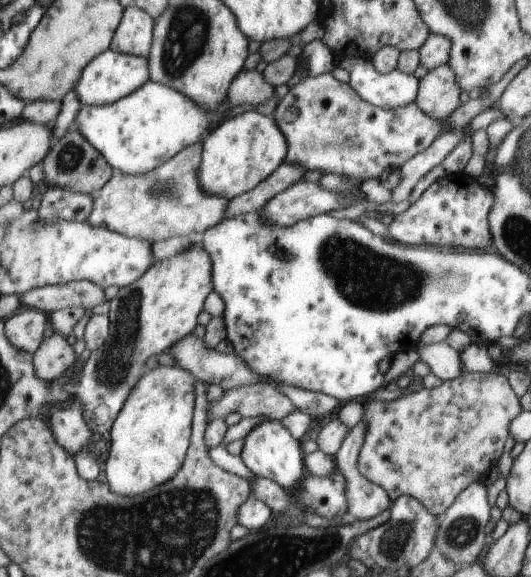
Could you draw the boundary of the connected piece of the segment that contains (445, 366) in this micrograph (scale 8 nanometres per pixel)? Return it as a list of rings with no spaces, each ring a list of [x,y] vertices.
[[[418,340],[416,351],[420,360],[428,364],[431,372],[434,372],[442,381],[458,378],[464,372],[460,353],[446,341],[426,345]]]

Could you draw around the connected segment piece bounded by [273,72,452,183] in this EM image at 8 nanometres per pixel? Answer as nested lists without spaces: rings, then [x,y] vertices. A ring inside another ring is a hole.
[[[332,72],[304,77],[279,100],[273,118],[288,144],[286,164],[298,164],[306,168],[306,171],[320,170],[324,175],[336,174],[344,180],[361,183],[370,178],[380,179],[388,168],[400,168],[410,158],[424,152],[441,134],[450,133],[452,130],[446,119],[436,120],[428,116],[415,102],[396,110],[384,110],[367,103],[350,83],[335,79]]]

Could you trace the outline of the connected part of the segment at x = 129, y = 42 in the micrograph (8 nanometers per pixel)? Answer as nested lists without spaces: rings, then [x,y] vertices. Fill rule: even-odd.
[[[135,4],[125,8],[122,22],[114,33],[109,48],[128,55],[149,58],[152,51],[156,22],[153,17]]]

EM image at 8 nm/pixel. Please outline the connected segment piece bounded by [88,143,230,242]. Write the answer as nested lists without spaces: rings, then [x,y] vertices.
[[[193,144],[192,147],[185,148],[178,152],[173,159],[167,160],[160,167],[153,171],[148,171],[142,175],[127,175],[120,171],[114,171],[114,176],[95,195],[94,210],[88,218],[88,224],[92,226],[106,226],[115,233],[126,235],[127,237],[140,238],[148,242],[165,241],[179,236],[189,236],[192,232],[198,234],[205,233],[220,224],[226,219],[226,210],[230,200],[218,198],[218,196],[208,196],[201,188],[201,181],[198,180],[198,168],[202,164],[202,145]]]

